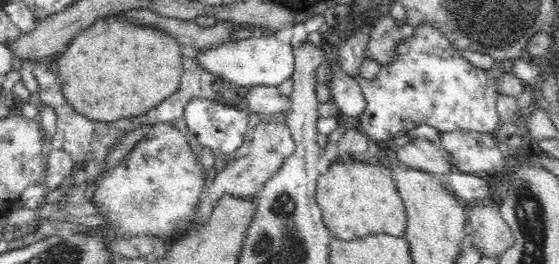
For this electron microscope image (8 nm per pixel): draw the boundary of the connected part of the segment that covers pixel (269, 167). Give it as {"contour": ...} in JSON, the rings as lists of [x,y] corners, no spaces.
{"contour":[[[280,118],[275,121],[275,125],[265,125],[261,121],[255,124],[255,133],[253,133],[253,143],[251,143],[251,153],[241,157],[241,161],[233,161],[231,165],[226,165],[213,179],[213,183],[209,185],[207,196],[198,205],[192,224],[196,227],[203,227],[203,223],[207,223],[211,219],[213,207],[217,205],[217,201],[223,195],[232,195],[241,199],[255,198],[265,183],[269,182],[274,175],[281,169],[285,159],[295,151],[296,145],[286,124],[285,120]]]}

